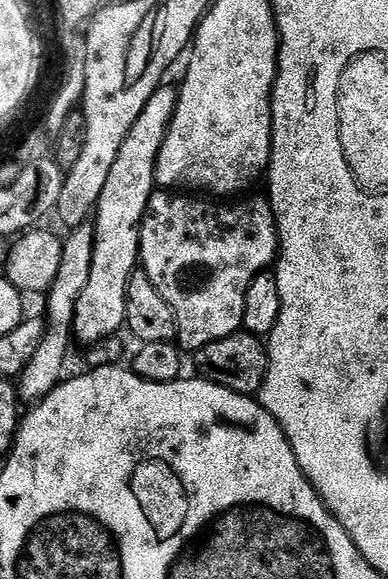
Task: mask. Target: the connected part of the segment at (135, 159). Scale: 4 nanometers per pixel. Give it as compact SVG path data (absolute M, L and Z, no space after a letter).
M162 85L146 101L146 109L130 125L130 133L126 133L126 141L122 141L122 149L118 149L118 157L114 157L114 165L110 169L110 177L106 177L106 186L102 188L100 204L94 212L96 228L96 244L94 245L94 265L90 265L90 281L86 281L86 289L82 289L82 297L76 302L76 312L72 322L75 342L91 345L103 339L115 336L124 327L126 317L126 289L130 285L132 272L137 270L140 262L140 226L148 208L150 197L157 190L156 162L158 153L168 136L168 126L178 105L179 90L175 86Z

